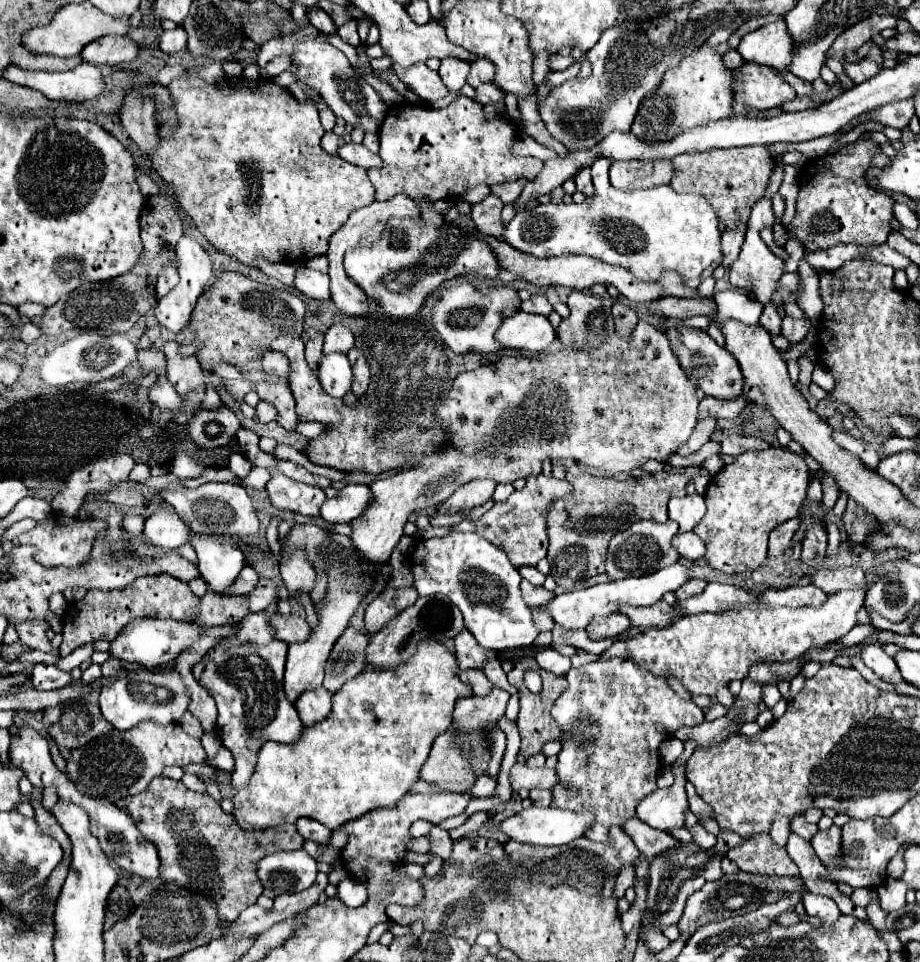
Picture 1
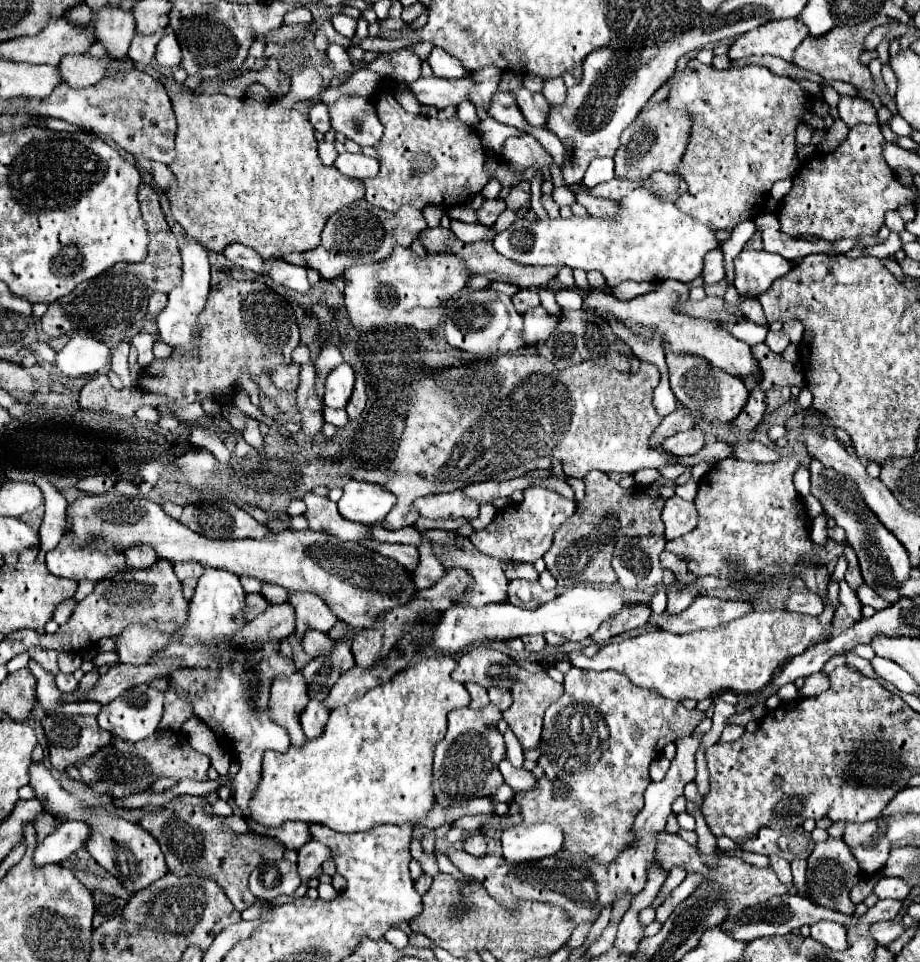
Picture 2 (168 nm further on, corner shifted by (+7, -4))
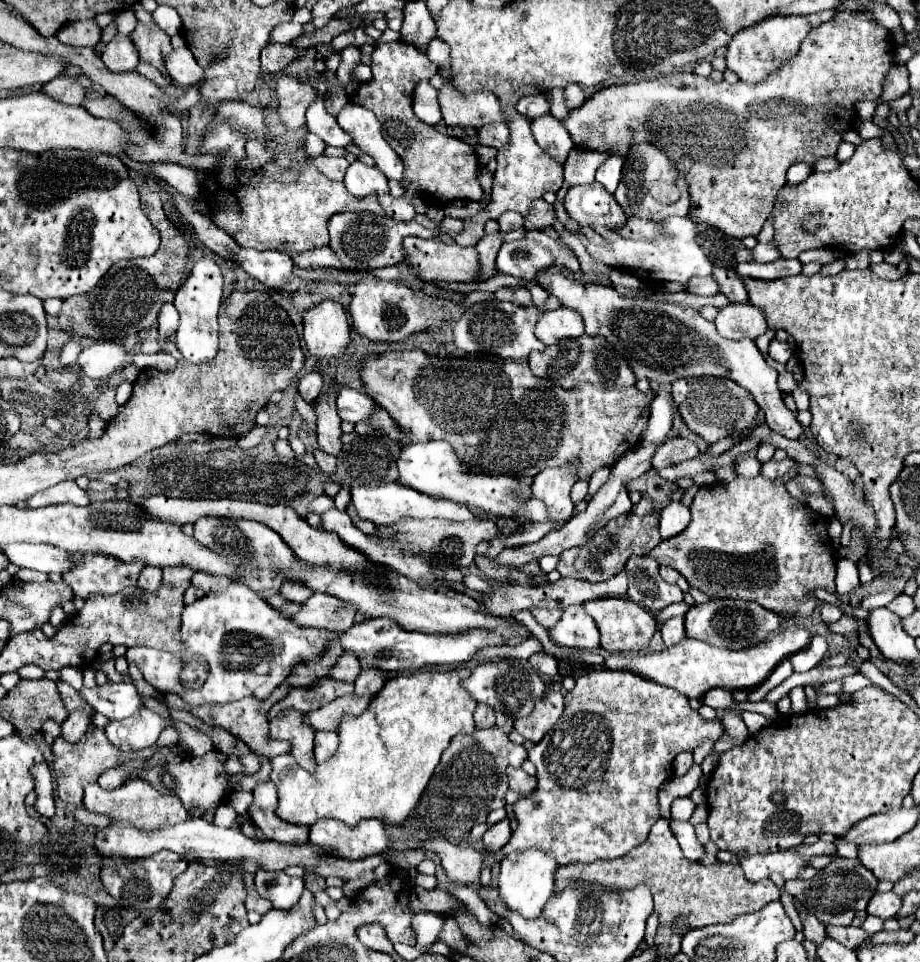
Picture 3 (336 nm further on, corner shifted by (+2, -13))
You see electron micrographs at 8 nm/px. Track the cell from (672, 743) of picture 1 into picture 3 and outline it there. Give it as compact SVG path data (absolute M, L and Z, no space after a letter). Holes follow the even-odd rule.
M682 752L674 758L674 772L676 774L686 774L690 766L692 766L692 754L690 752Z

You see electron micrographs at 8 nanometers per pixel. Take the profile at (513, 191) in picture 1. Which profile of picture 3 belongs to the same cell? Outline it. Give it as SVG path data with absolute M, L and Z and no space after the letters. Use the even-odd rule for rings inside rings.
M538 198L530 206L530 212L524 216L524 228L526 230L542 230L546 226L552 226L554 218L556 218L554 208L548 202L544 202L542 198Z

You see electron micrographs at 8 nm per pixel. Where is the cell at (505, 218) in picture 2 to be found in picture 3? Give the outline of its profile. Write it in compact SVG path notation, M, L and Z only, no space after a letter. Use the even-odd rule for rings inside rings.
M496 232L496 234L486 234L476 246L476 250L480 254L482 274L486 278L494 274L494 260L496 260L496 254L498 254L498 248L502 246L502 242L504 242L504 234Z

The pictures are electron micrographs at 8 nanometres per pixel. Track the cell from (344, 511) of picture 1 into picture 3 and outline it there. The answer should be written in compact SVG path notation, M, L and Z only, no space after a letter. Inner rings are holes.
M398 482L374 486L374 488L354 486L352 488L352 506L360 520L370 520L376 526L392 526L394 522L400 522L402 518L408 518L408 516L412 516L412 518L446 518L446 520L456 520L456 522L476 520L476 516L462 504L456 504L450 500L436 500L432 496L414 492L412 488L406 488Z

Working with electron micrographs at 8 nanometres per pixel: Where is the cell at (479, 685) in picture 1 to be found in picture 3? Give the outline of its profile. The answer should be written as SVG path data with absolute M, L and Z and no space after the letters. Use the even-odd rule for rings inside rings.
M478 704L476 712L474 712L474 722L478 728L490 728L494 726L494 710L486 708L486 704Z

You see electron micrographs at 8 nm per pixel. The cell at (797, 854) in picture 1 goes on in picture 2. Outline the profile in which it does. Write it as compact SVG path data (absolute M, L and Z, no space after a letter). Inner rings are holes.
M803 859L791 861L791 871L793 871L793 883L799 891L799 895L805 895L805 867L807 863Z

